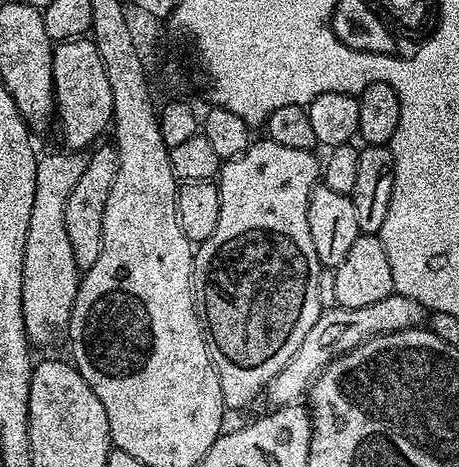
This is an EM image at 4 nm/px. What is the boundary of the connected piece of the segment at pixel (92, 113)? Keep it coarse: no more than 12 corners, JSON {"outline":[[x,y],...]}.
{"outline":[[89,38],[53,50],[55,120],[85,150],[113,119],[111,82]]}

